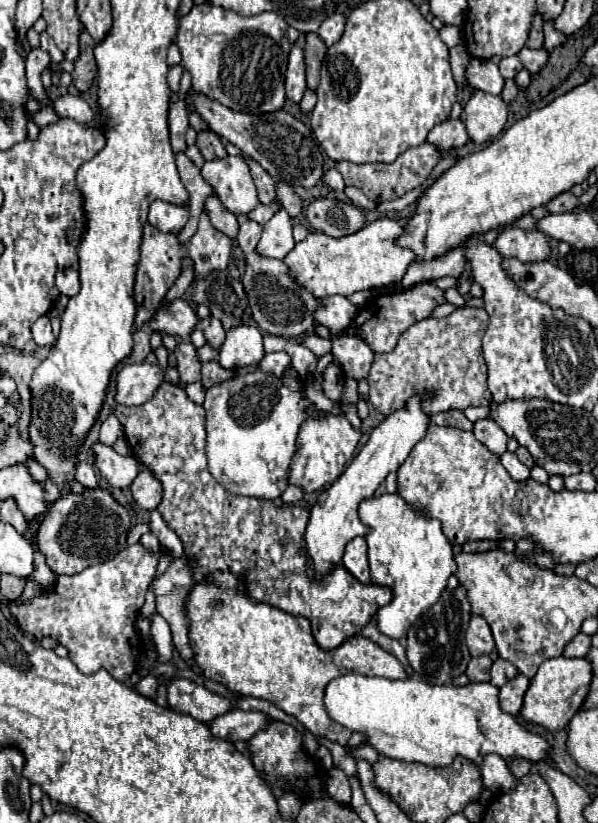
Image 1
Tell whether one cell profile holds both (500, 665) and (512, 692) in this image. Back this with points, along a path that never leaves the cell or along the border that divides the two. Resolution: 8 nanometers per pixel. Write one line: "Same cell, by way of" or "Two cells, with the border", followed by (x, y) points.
Two cells, with the border (499, 689), (503, 687), (503, 685), (506, 685), (507, 681), (514, 679), (517, 675), (520, 674)

